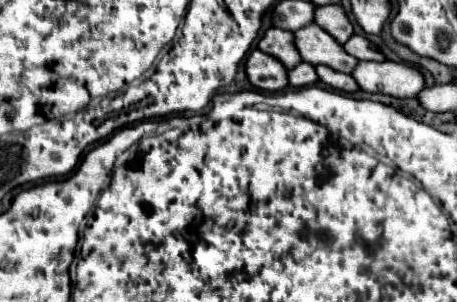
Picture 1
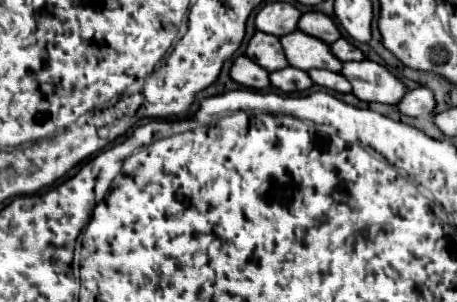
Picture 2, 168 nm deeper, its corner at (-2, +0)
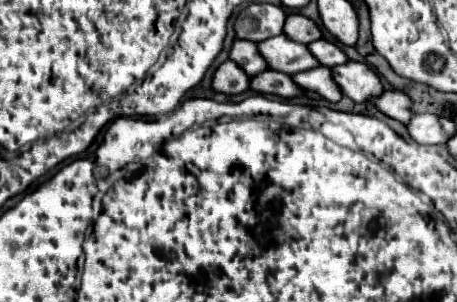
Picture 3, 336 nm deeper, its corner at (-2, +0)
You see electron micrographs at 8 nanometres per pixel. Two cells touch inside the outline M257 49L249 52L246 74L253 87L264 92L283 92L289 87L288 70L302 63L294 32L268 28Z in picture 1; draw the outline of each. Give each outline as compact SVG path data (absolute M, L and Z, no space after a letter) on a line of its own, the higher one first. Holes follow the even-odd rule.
M279 27L268 28L260 39L258 49L280 60L288 70L302 63L302 57L295 45L294 32Z
M258 48L247 56L246 74L252 86L264 92L283 92L289 87L288 68Z

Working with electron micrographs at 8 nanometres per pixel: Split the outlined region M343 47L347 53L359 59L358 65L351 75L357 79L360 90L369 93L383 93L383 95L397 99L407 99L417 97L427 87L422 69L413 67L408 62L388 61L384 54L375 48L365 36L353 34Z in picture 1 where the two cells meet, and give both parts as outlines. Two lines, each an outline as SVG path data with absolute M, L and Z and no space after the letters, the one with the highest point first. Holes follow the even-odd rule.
M353 34L350 40L344 43L344 50L359 60L383 62L387 61L384 54L370 43L365 36Z
M359 60L351 75L357 79L360 90L397 99L417 97L427 87L422 69L403 61Z

